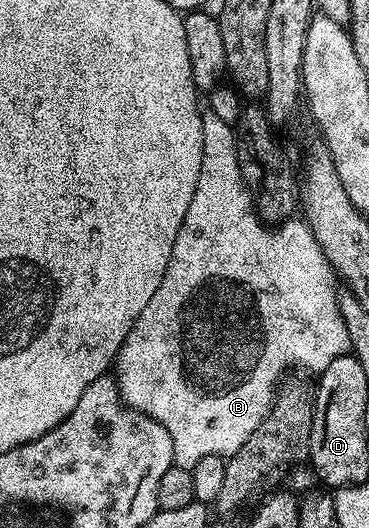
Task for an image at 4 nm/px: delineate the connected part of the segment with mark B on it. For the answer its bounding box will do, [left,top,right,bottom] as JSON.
[117,115,320,469]

